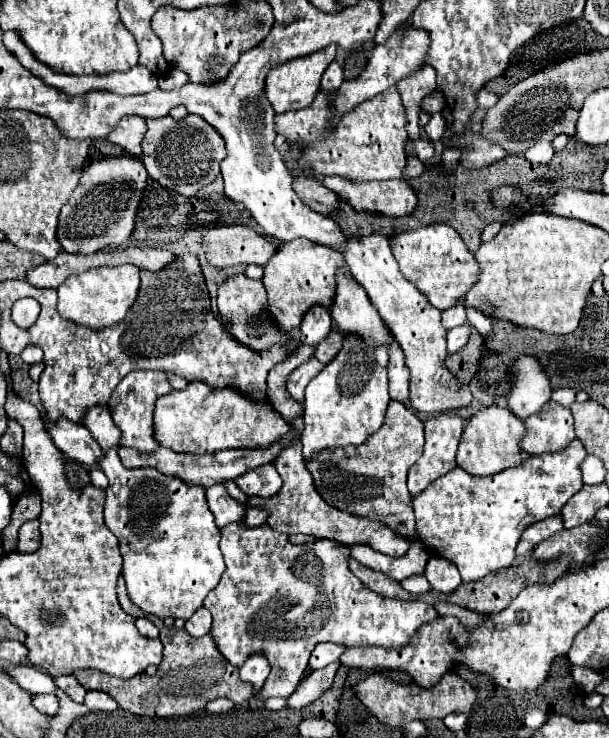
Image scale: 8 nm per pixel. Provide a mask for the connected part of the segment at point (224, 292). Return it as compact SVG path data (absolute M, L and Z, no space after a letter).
M234 275L228 281L224 281L218 291L220 323L236 341L242 341L242 345L250 347L252 351L266 351L270 345L286 345L292 339L292 335L282 335L274 327L274 321L266 311L266 303L268 299L262 281L248 279L246 275Z

